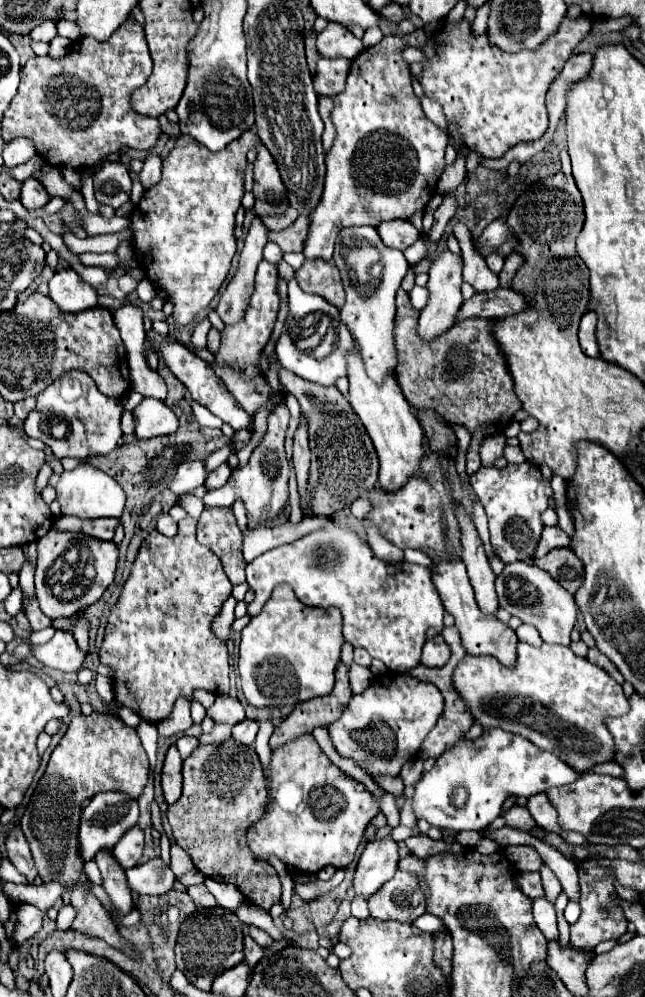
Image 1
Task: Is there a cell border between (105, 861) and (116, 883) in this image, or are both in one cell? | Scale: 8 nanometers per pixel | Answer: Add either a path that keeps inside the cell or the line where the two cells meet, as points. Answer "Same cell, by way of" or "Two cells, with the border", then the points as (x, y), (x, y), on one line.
Same cell, by way of (114, 868), (118, 882)

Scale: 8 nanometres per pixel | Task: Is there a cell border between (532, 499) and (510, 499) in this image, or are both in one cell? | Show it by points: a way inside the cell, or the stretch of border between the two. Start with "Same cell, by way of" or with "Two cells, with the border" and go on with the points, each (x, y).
Same cell, by way of (532, 501)

